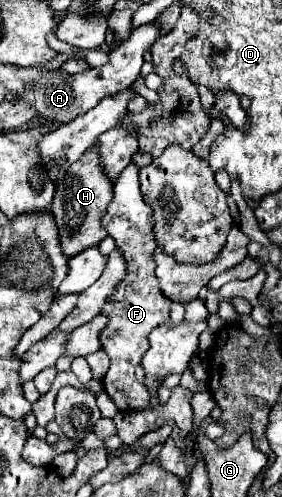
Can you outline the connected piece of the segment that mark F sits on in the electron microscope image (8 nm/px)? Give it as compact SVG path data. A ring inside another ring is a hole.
M129 164L121 174L119 180L113 184L113 200L107 208L107 214L103 216L103 228L107 230L107 236L111 236L117 244L117 248L123 252L123 258L127 262L127 276L121 284L115 286L115 292L107 296L107 306L103 312L109 316L107 326L99 334L101 350L111 360L109 372L103 378L105 392L115 402L119 410L143 410L149 406L149 392L143 384L137 382L135 368L141 364L143 354L147 352L147 336L153 328L159 324L165 324L169 318L169 306L171 300L167 300L157 286L155 276L155 238L153 238L153 212L145 204L141 190L139 190L139 168L135 164Z

